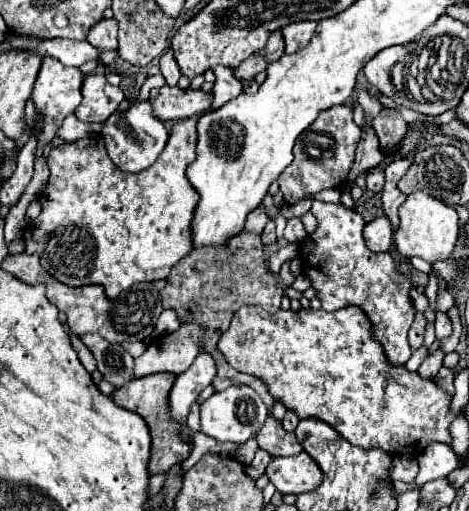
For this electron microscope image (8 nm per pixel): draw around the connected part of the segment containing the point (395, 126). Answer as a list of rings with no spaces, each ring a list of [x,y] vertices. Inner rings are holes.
[[[383,107],[379,115],[373,119],[373,127],[377,131],[377,137],[381,141],[381,147],[385,153],[393,153],[399,149],[399,143],[405,135],[405,119],[397,109],[387,109]]]

